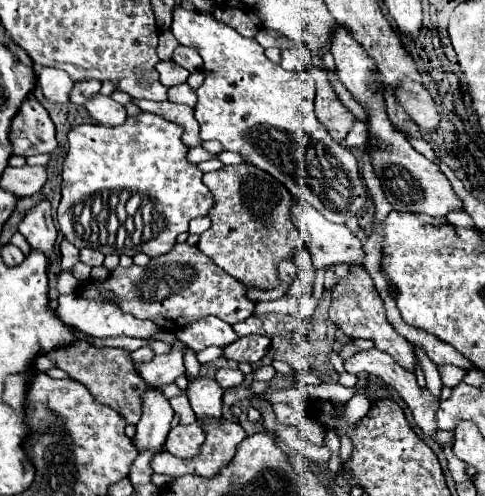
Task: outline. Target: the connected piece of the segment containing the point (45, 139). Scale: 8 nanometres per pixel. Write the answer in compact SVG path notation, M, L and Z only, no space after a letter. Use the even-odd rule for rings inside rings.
M25 99L11 121L9 143L13 155L37 155L53 153L57 149L55 125L49 119L47 109L37 99Z

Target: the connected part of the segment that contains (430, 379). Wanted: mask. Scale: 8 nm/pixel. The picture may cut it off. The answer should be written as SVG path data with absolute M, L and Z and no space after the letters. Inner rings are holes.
M415 351L415 355L419 357L419 361L421 361L421 367L423 367L423 373L425 373L425 379L427 379L427 389L435 395L435 397L439 397L439 391L441 391L441 377L439 377L439 371L437 371L437 365L433 365L429 359L427 359L427 355L423 353L423 351Z

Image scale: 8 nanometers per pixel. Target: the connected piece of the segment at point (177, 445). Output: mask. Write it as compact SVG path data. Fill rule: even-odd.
M179 423L169 431L165 451L169 451L175 457L181 457L181 459L195 457L199 453L199 447L203 441L205 441L205 433L199 423L191 423L191 425Z

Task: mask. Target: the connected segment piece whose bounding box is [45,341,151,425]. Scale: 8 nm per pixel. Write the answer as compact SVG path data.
M75 341L65 347L55 347L55 351L49 351L45 355L71 379L83 383L99 403L119 411L127 423L135 425L141 419L143 395L151 389L151 385L135 371L135 363L129 351L121 347L93 347L85 341Z

